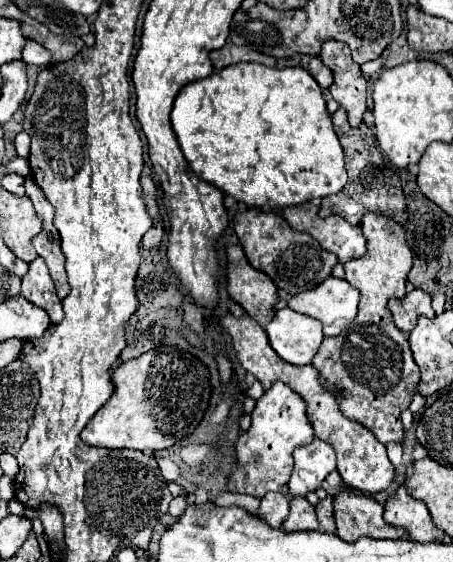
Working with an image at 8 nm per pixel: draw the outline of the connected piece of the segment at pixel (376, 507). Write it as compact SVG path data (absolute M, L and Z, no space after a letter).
M339 490L337 496L333 496L333 516L335 516L335 524L337 524L337 536L345 542L355 542L361 536L369 536L369 538L403 538L405 532L403 528L391 528L389 524L385 524L383 520L383 506L371 498L371 496L361 496L355 494L353 490Z

